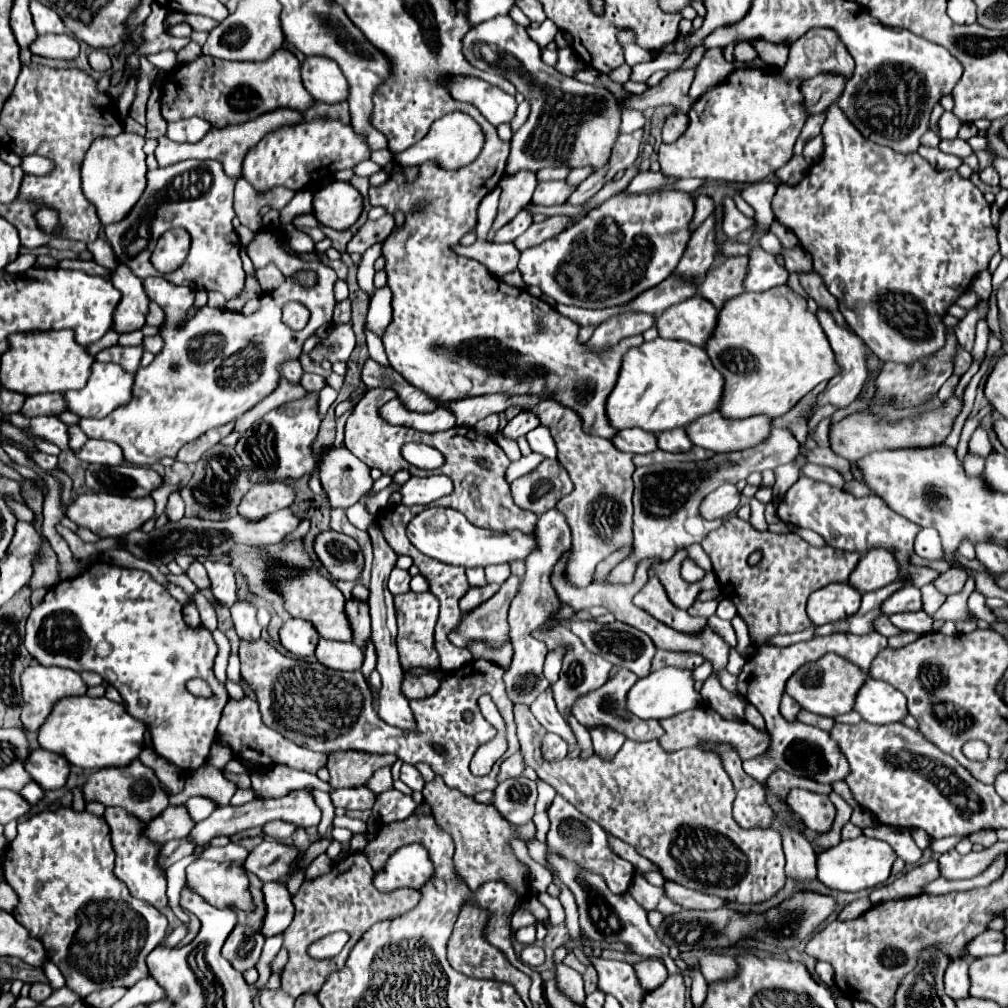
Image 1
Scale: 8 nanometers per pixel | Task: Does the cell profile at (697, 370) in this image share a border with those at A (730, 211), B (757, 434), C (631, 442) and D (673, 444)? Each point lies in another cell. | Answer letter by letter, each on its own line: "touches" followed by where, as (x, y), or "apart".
A: apart
B: touches (700, 417)
C: touches (638, 427)
D: touches (671, 429)

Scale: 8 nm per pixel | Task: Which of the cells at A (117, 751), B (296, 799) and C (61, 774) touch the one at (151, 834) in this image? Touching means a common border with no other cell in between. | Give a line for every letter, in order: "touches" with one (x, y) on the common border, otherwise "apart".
A: apart
B: touches (190, 829)
C: apart

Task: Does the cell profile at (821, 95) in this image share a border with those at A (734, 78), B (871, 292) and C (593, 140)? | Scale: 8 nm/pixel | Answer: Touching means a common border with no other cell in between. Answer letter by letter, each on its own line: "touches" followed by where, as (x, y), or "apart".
A: touches (802, 99)
B: touches (829, 105)
C: apart

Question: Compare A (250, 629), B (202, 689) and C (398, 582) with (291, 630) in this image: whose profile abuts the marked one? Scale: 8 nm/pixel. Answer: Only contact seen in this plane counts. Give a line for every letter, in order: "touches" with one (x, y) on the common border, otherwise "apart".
A: apart
B: apart
C: apart

